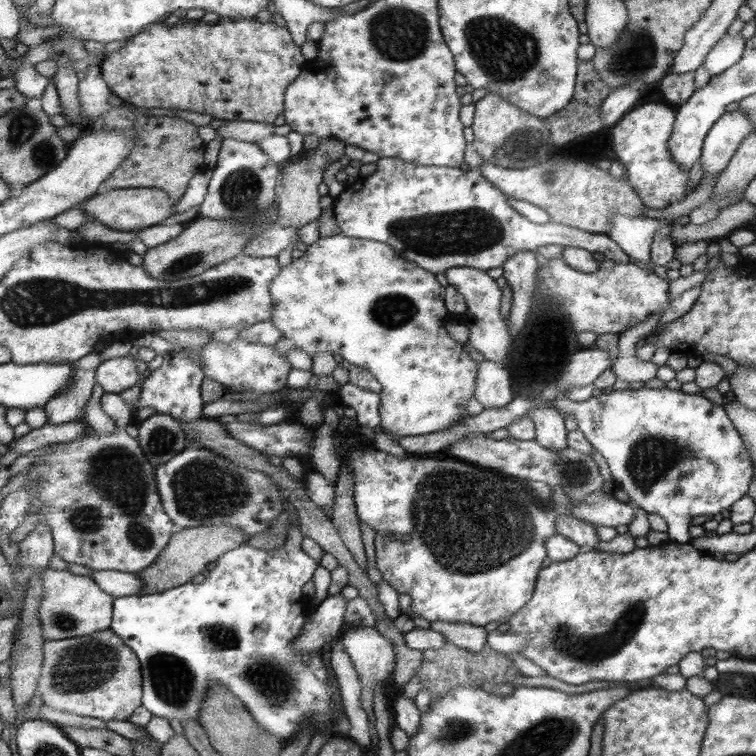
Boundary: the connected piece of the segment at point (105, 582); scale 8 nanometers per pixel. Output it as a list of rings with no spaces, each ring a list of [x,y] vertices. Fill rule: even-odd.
[[[92,570],[91,578],[114,599],[137,595],[142,589],[142,580],[138,577],[138,573]]]

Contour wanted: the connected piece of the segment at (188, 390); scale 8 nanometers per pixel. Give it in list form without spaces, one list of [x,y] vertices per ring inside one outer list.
[[[183,351],[167,354],[160,366],[151,371],[147,378],[140,383],[139,397],[132,411],[135,412],[145,406],[151,406],[155,413],[169,415],[182,423],[201,419],[203,417],[200,410],[203,403],[199,397],[199,386],[203,377],[203,371]]]

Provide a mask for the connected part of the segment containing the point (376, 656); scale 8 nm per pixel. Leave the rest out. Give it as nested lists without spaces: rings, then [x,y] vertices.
[[[345,627],[344,634],[341,634],[340,642],[358,676],[360,684],[359,706],[371,719],[373,717],[373,692],[375,692],[373,684],[377,684],[377,682],[382,684],[383,680],[387,680],[389,676],[392,676],[391,672],[394,672],[394,666],[396,665],[394,661],[394,646],[390,640],[380,635],[374,627]]]

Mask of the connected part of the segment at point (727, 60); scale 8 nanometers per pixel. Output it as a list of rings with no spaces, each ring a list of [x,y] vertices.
[[[725,32],[715,47],[711,48],[711,51],[704,57],[705,61],[701,66],[709,76],[718,75],[740,61],[744,46],[745,40],[741,37],[741,32],[737,35],[727,35]]]

